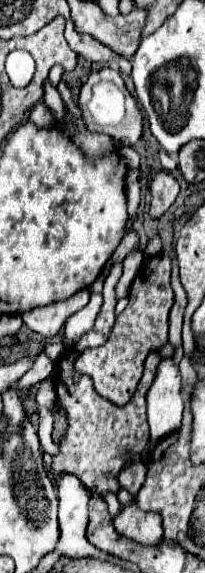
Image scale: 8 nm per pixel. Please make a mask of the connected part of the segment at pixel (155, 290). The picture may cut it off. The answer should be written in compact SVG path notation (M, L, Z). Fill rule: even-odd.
M157 253L145 259L143 265L145 267L141 267L133 279L129 303L123 313L117 315L107 343L95 349L85 349L75 361L75 371L89 375L95 383L95 391L115 405L125 405L131 399L143 375L145 357L167 343L169 311L173 307L173 289L169 285L171 259L167 253Z

